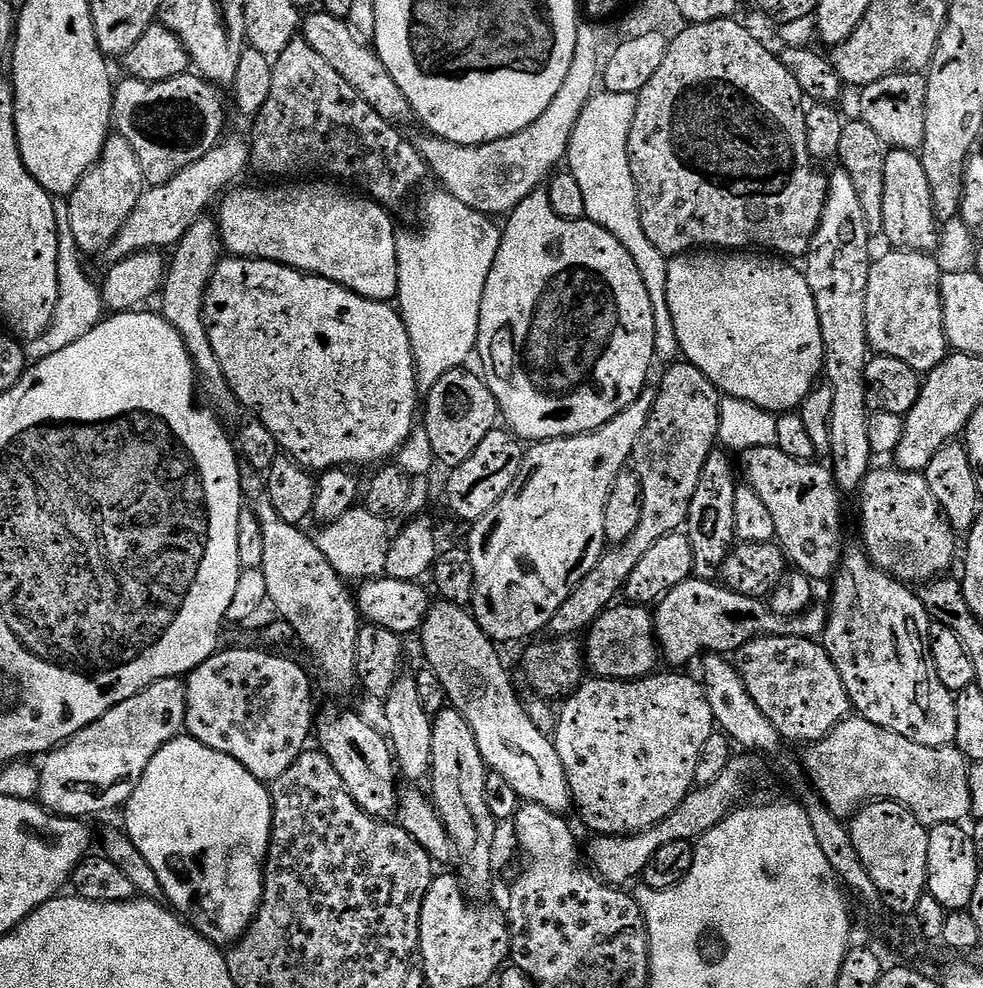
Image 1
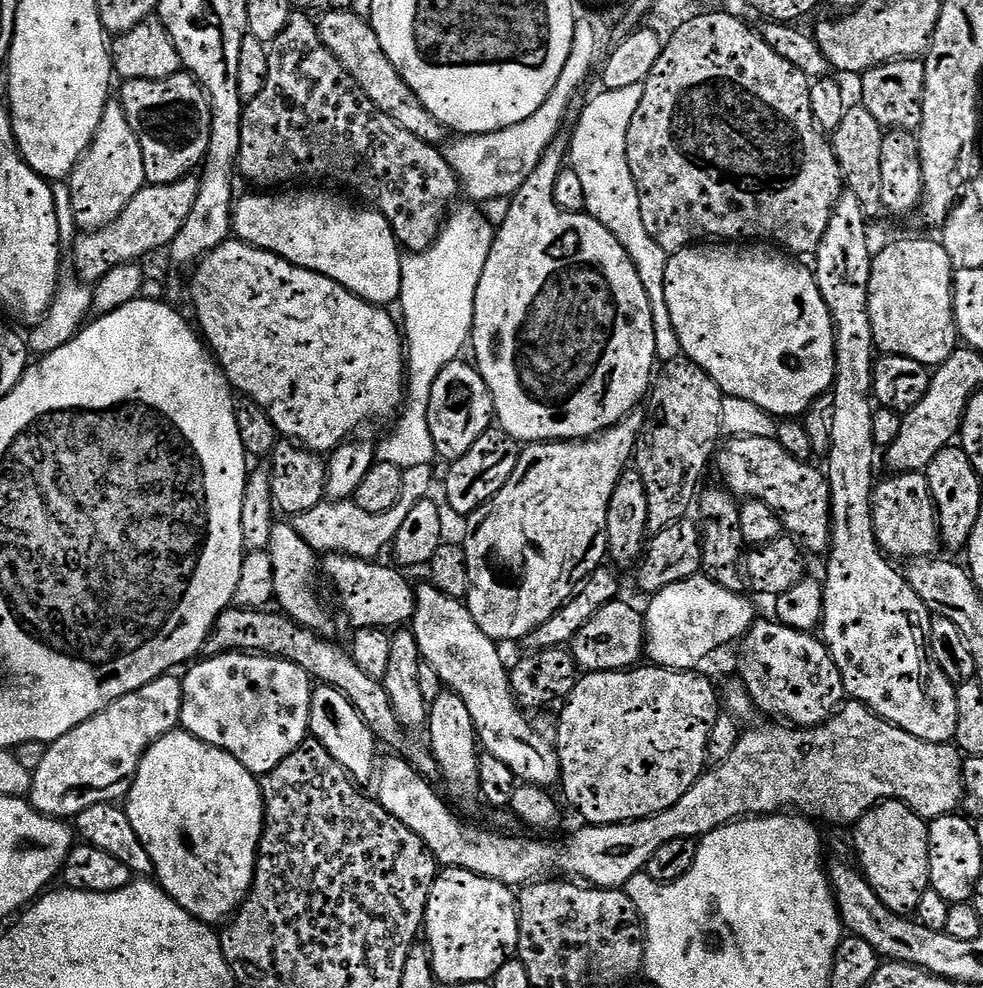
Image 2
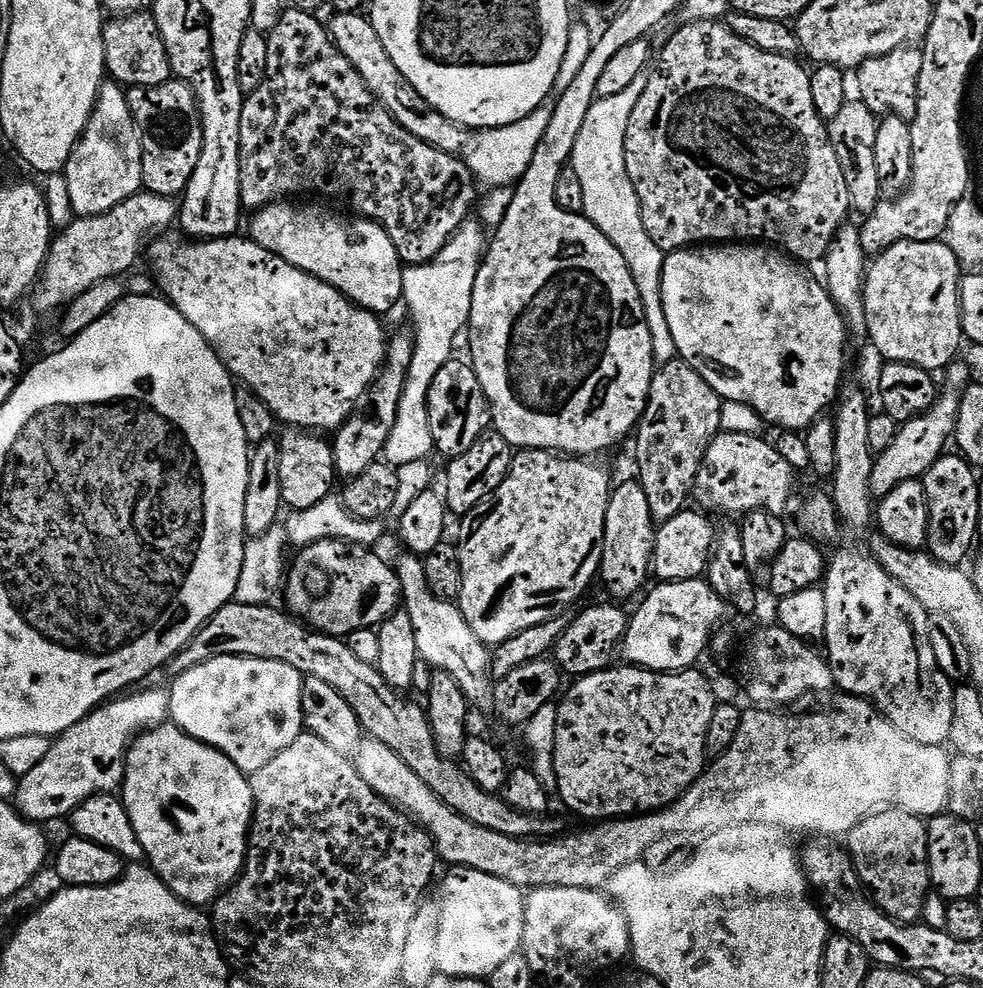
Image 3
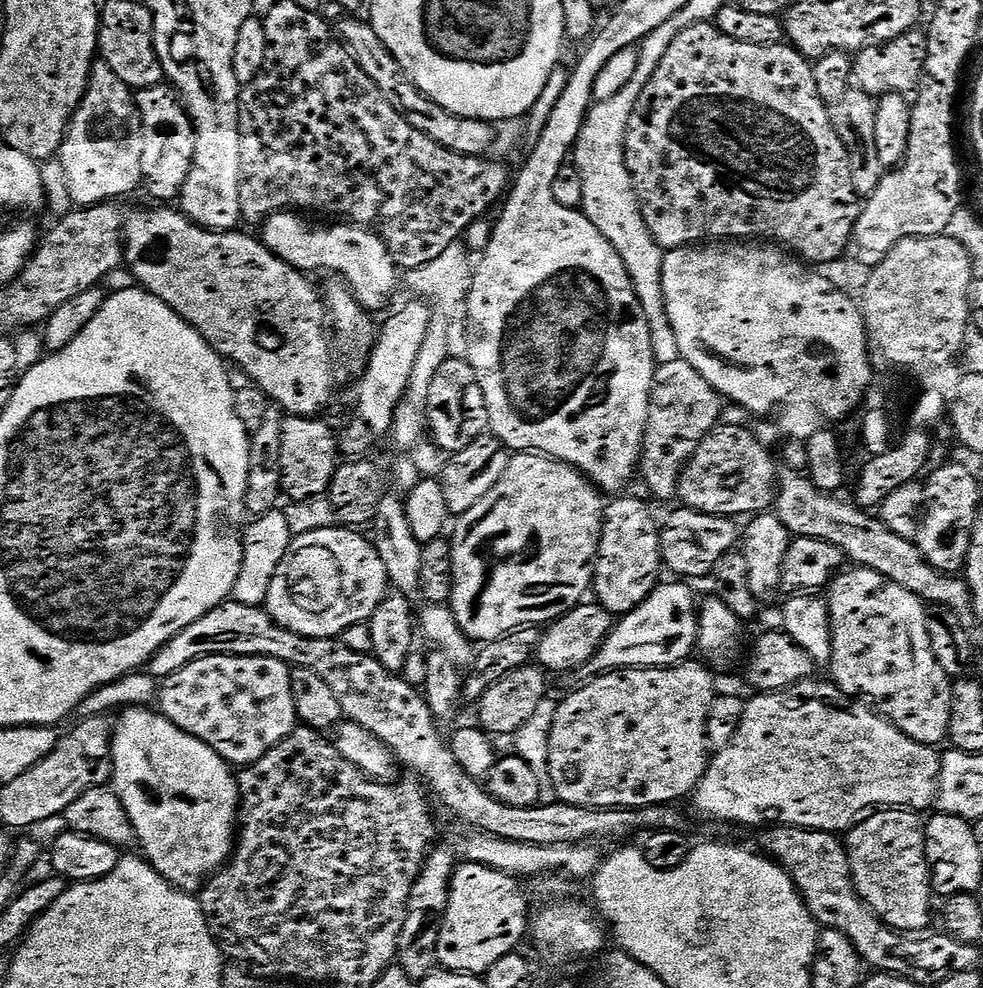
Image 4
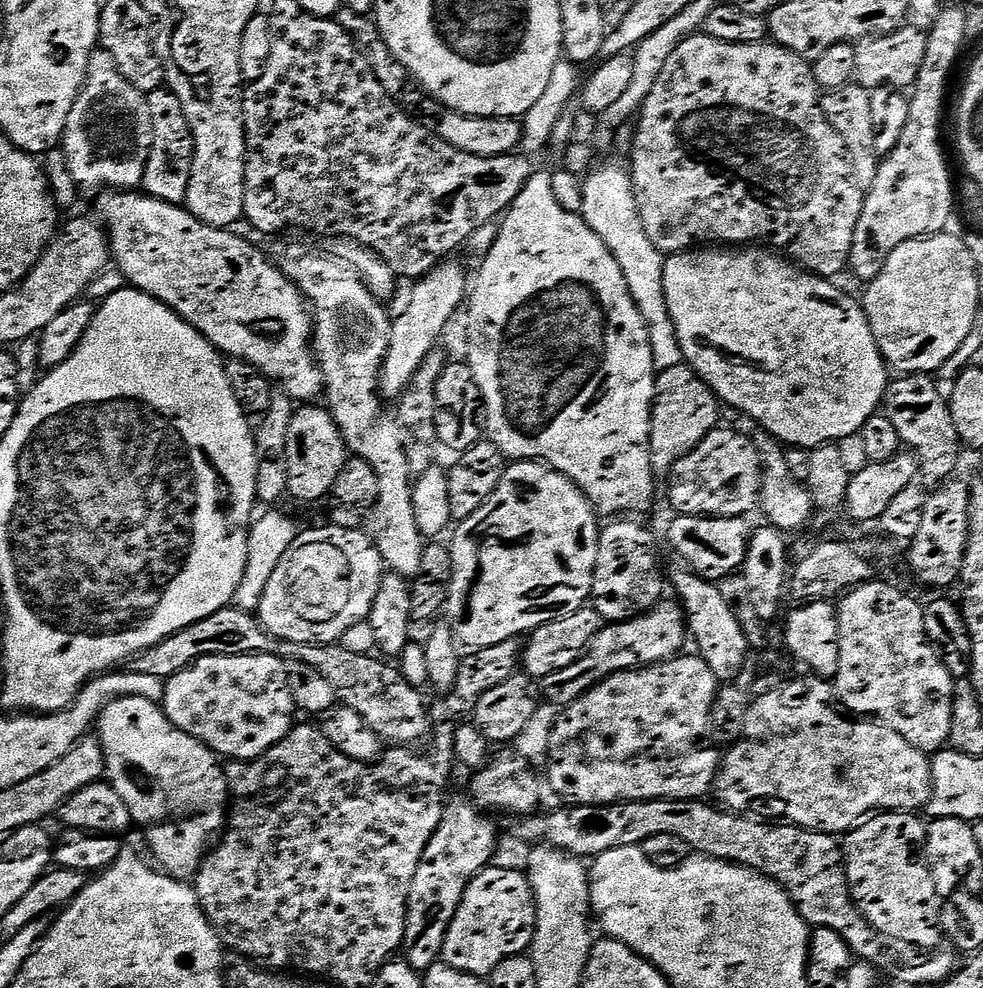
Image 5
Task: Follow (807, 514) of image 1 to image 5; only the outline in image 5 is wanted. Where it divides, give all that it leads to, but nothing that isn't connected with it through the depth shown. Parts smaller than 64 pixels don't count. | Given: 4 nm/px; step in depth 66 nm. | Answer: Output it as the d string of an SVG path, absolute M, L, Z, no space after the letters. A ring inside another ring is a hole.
M717 426L704 441L686 455L680 457L674 465L676 477L672 480L672 504L681 516L742 516L757 511L760 504L760 489L764 486L764 465L753 441L735 432L732 428Z

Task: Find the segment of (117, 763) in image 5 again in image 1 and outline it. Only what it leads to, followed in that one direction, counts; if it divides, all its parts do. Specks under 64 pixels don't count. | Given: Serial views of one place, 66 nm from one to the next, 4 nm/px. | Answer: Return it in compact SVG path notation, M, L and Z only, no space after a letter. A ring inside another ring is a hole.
M181 734L150 758L150 766L146 766L122 815L123 831L146 858L150 870L158 874L164 900L213 944L235 944L251 926L264 893L264 861L272 837L272 794L265 781L254 778L234 758Z

